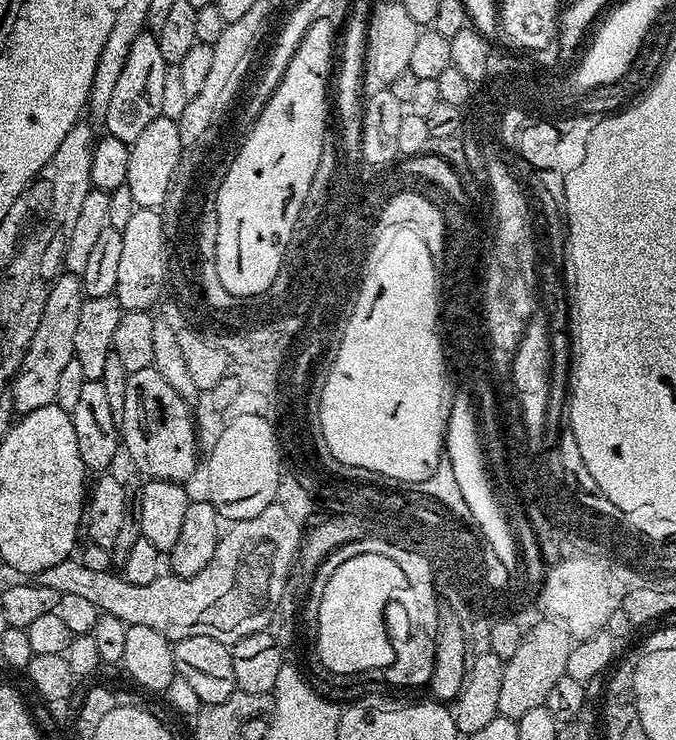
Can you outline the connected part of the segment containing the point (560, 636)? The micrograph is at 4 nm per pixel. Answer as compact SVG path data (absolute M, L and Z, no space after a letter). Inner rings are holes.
M542 624L531 628L522 638L514 658L504 662L502 691L498 697L500 715L516 721L522 718L522 714L534 710L534 706L542 706L546 702L546 694L550 694L558 678L566 674L566 658L570 658L573 643L573 637L556 625Z

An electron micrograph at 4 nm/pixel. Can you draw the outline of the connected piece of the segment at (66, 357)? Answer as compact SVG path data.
M61 274L57 276L54 286L50 286L42 322L38 322L38 330L34 330L34 338L30 338L30 346L24 351L20 369L10 384L10 407L13 413L42 410L42 406L56 403L62 369L71 362L74 354L74 333L84 299L84 287L79 276Z

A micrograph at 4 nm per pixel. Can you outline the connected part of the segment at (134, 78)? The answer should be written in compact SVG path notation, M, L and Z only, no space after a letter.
M145 30L134 38L130 46L130 55L126 57L126 66L122 66L122 75L114 86L114 94L110 94L110 106L106 110L106 118L102 121L107 135L122 138L129 146L142 135L142 130L160 116L162 110L162 94L164 93L166 74L170 65L162 58L162 50L158 47L155 35Z

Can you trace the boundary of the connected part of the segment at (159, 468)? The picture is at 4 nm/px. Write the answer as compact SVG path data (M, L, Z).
M153 367L131 373L126 382L126 402L122 405L122 414L118 418L120 439L123 451L128 451L130 459L136 463L140 472L145 472L145 477L153 480L175 480L188 482L196 472L196 424L192 421L192 412L189 401L178 398L178 390L162 378Z

